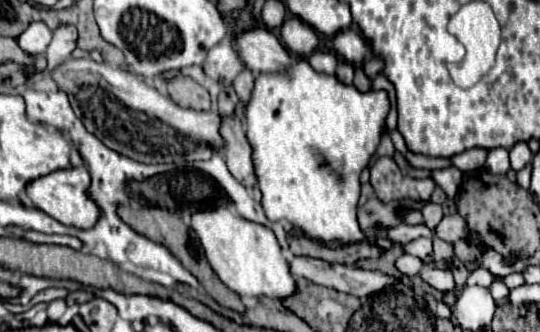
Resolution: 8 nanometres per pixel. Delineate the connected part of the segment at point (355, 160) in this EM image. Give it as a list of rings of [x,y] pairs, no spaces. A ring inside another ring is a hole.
[[[298,59],[294,65],[290,65],[286,71],[282,73],[260,73],[256,77],[254,83],[254,91],[252,97],[248,101],[246,107],[246,135],[250,145],[254,147],[252,159],[256,165],[256,175],[258,175],[258,187],[262,191],[262,207],[264,213],[270,221],[290,221],[294,227],[302,229],[308,237],[320,241],[320,243],[332,243],[332,241],[342,241],[342,243],[358,243],[364,239],[358,221],[356,221],[356,205],[358,205],[358,197],[360,197],[360,173],[362,169],[370,163],[370,157],[374,155],[378,143],[380,143],[380,135],[382,135],[382,127],[384,127],[384,119],[388,115],[390,103],[388,103],[388,95],[386,91],[368,91],[368,93],[360,93],[354,85],[342,85],[336,75],[324,75],[324,73],[316,73],[310,63],[306,59]]]

